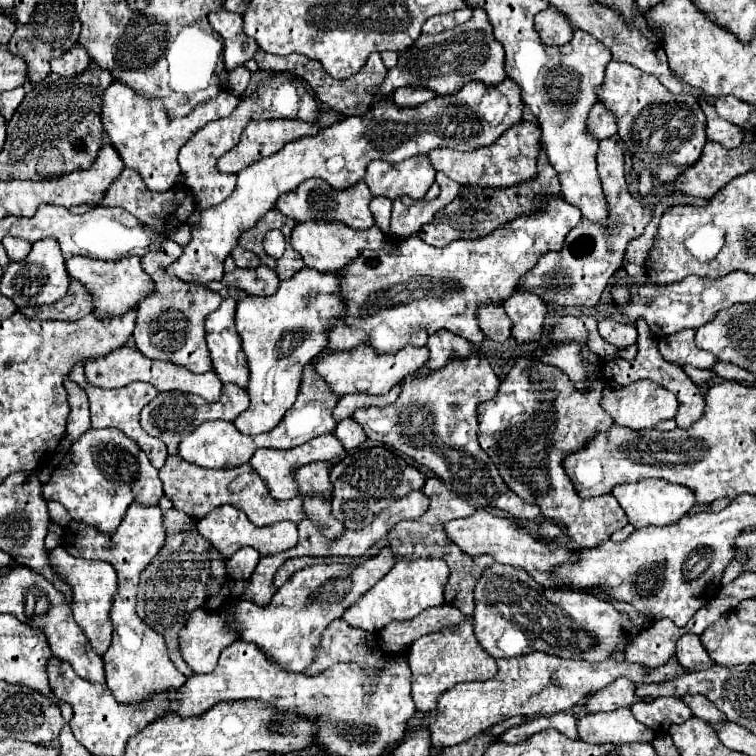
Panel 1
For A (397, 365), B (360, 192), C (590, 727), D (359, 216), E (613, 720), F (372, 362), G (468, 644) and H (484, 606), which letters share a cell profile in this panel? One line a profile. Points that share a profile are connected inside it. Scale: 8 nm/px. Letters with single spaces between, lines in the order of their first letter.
A F
B D
C E
G
H

